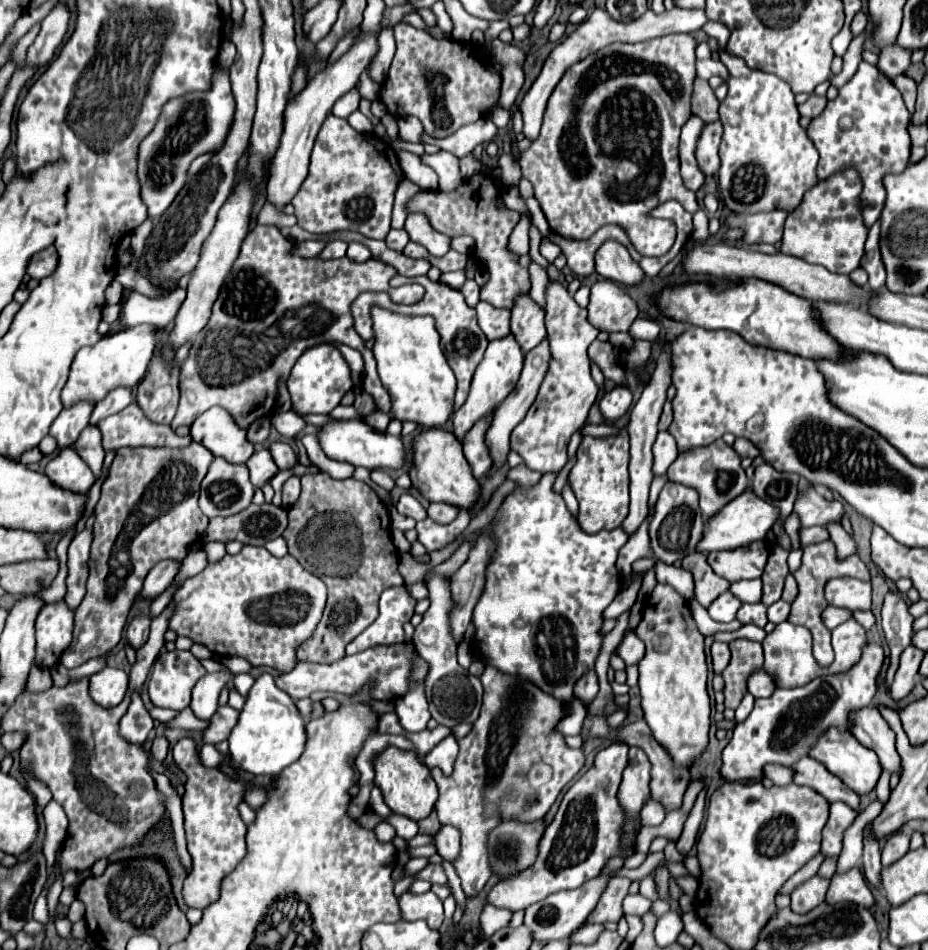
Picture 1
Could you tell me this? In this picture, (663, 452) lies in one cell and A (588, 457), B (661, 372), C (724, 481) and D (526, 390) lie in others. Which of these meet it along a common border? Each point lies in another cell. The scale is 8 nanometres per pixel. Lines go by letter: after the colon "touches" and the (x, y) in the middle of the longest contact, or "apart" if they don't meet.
A: apart
B: touches (653, 454)
C: touches (673, 462)
D: apart

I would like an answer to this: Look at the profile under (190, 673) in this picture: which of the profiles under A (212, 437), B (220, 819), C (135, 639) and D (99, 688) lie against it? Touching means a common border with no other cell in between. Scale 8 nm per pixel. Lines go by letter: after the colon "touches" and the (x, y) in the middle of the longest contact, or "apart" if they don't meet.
A: apart
B: apart
C: apart
D: apart

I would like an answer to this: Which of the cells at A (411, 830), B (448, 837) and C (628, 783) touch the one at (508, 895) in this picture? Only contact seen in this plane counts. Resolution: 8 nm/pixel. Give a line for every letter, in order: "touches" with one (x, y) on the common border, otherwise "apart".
A: apart
B: apart
C: touches (618, 793)

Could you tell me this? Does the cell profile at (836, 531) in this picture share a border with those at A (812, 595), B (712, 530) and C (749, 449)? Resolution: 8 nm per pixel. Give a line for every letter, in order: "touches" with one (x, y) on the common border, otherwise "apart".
A: touches (836, 551)
B: apart
C: apart

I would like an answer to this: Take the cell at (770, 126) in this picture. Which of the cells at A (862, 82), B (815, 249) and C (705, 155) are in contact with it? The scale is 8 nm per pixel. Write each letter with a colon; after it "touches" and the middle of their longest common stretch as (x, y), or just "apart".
A: touches (815, 149)
B: touches (803, 196)
C: touches (719, 146)

